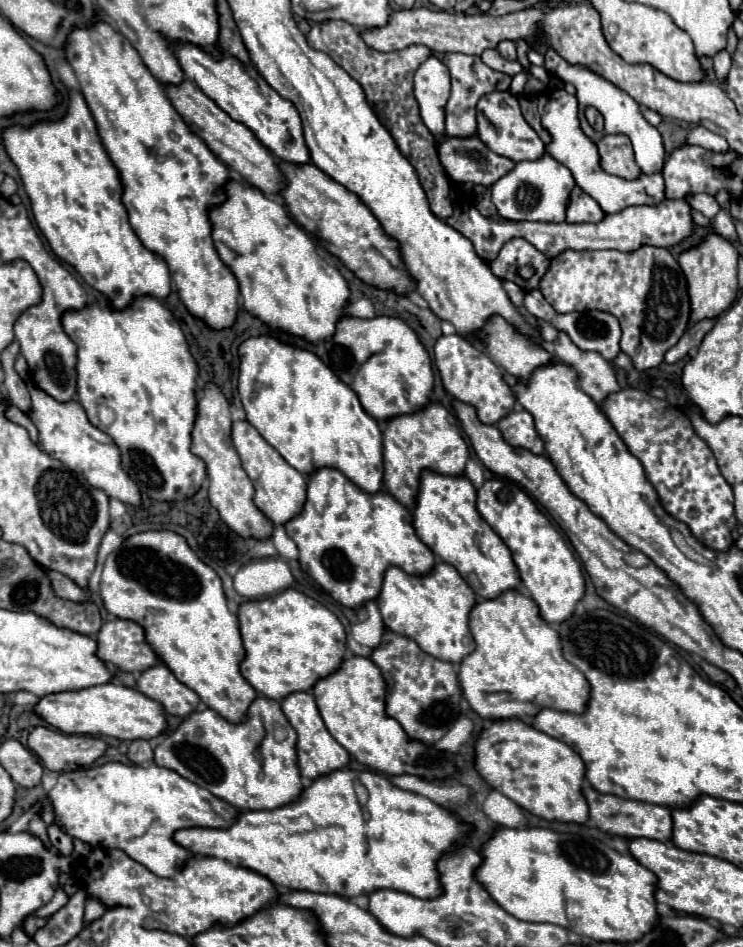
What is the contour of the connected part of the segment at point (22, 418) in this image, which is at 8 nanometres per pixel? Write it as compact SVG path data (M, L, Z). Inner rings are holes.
M9 406L7 408L7 418L9 420L13 420L13 422L17 422L17 424L21 424L23 428L27 428L27 432L29 432L29 436L31 436L31 440L37 444L37 438L39 438L39 434L37 434L37 428L35 428L35 424L21 412L21 410L17 410L15 406Z

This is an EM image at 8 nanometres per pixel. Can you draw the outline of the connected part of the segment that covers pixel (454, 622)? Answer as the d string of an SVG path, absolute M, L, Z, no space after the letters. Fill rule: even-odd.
M445 562L435 564L427 576L409 576L401 568L389 568L377 598L383 622L389 630L413 638L427 654L453 664L461 664L461 660L475 650L475 642L469 632L469 614L475 602L475 592L461 574Z

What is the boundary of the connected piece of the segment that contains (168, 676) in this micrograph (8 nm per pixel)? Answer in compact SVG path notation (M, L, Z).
M165 664L145 670L137 678L137 690L163 704L165 712L173 716L189 716L199 704L199 696L179 682Z

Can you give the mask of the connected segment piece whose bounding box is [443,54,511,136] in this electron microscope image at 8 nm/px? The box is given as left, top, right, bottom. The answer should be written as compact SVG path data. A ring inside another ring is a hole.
M445 54L443 64L451 72L451 98L447 102L447 134L449 136L473 136L477 132L477 120L475 120L475 104L481 96L487 92L493 92L497 80L511 80L511 76L491 70L481 62L479 56L467 56L467 54Z

